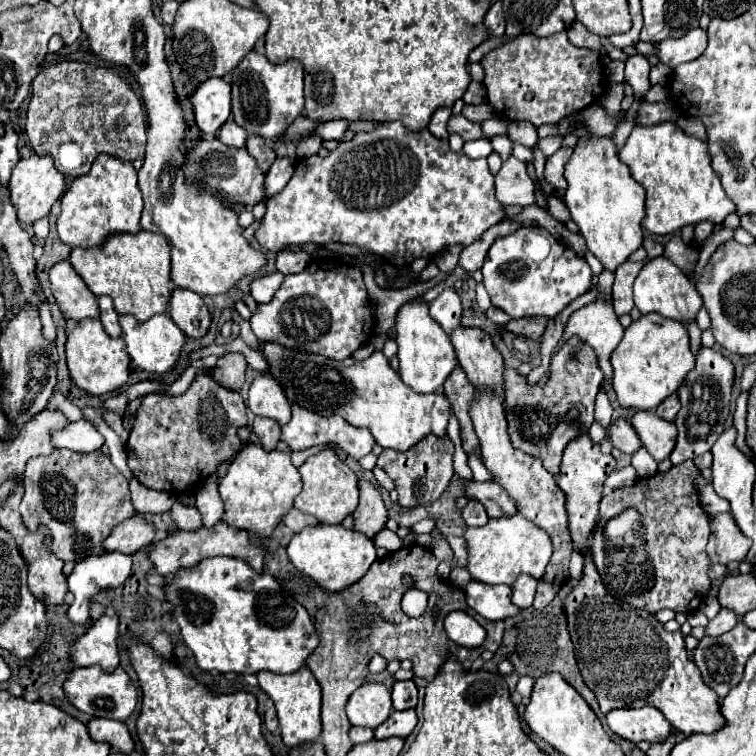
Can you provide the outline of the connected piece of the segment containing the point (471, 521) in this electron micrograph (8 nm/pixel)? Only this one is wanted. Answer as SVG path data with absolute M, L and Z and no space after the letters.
M469 500L469 504L463 508L463 520L467 526L485 526L489 522L489 516L483 508L483 504L479 504L477 500Z

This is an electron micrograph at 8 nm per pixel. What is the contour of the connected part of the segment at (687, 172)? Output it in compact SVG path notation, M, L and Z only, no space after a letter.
M663 122L647 128L633 128L619 158L629 166L631 176L645 188L645 218L641 226L651 234L675 234L683 226L695 226L703 220L721 224L727 214L737 212L735 202L723 192L719 176L711 172L707 144L687 136L675 122Z

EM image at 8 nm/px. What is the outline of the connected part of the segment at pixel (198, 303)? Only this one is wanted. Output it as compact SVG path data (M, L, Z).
M173 290L169 316L189 338L203 338L211 326L209 308L205 306L203 298L191 290Z

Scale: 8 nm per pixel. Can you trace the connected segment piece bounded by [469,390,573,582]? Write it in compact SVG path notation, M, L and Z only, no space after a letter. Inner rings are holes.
M481 390L475 394L469 416L473 420L475 432L481 442L481 454L483 464L487 470L491 470L497 484L501 484L509 496L519 504L519 514L523 514L527 520L531 520L537 528L545 530L553 540L553 556L547 566L547 572L543 580L551 582L567 582L569 580L569 558L573 552L571 534L569 534L569 522L565 512L565 494L557 486L555 476L551 476L543 466L541 460L535 460L533 456L527 456L525 452L519 452L513 448L509 434L507 434L507 422L503 414L503 398L495 390Z

